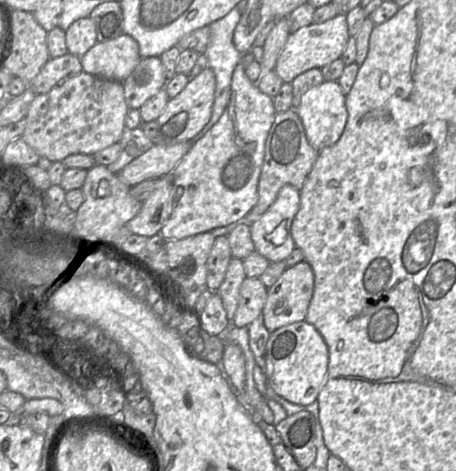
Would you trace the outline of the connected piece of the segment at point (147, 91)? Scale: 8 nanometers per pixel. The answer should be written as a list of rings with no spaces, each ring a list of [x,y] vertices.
[[[159,57],[141,58],[132,73],[122,82],[129,108],[139,109],[167,83]]]

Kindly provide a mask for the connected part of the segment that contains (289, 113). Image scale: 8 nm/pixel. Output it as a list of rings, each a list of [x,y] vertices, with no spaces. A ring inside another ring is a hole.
[[[295,108],[276,113],[265,142],[264,161],[258,182],[258,201],[248,215],[248,222],[250,223],[267,211],[283,186],[292,185],[300,190],[318,154],[319,151],[309,144],[304,126]]]

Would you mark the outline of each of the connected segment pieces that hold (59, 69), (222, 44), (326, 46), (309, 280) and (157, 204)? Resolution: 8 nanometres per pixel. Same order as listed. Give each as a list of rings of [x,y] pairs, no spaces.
[[[67,53],[50,58],[30,83],[35,94],[46,94],[82,72],[80,57]]]
[[[234,7],[226,16],[209,25],[211,36],[204,54],[216,77],[215,99],[209,122],[187,141],[191,147],[220,119],[229,102],[233,71],[243,55],[233,43],[234,30],[241,16]]]
[[[338,14],[323,23],[312,23],[291,33],[281,51],[276,65],[275,73],[286,83],[291,83],[295,77],[303,72],[319,68],[341,57],[350,35],[345,14]]]
[[[305,260],[284,270],[276,282],[267,288],[267,299],[262,309],[264,325],[271,333],[290,323],[305,320],[314,290],[314,272]]]
[[[171,177],[156,179],[156,188],[142,202],[140,211],[126,223],[133,234],[151,237],[159,233],[170,217],[175,198],[175,187]]]

